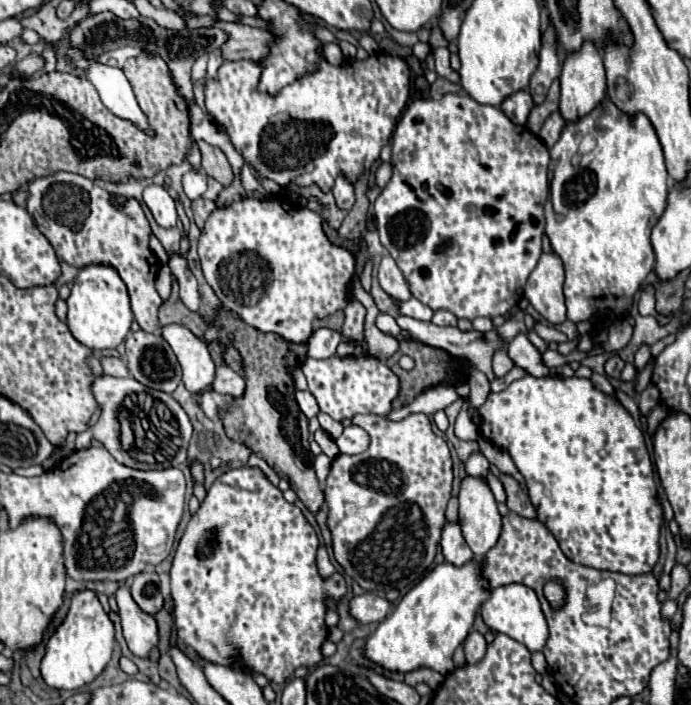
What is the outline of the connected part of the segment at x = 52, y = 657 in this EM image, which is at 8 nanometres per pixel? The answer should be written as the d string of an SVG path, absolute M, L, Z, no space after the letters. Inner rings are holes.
M80 591L72 597L72 607L64 623L56 629L46 645L42 659L42 677L54 689L80 689L92 683L112 657L114 627L98 597L92 591Z

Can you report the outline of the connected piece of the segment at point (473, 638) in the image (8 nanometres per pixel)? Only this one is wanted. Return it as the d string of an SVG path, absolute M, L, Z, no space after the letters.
M472 631L466 637L466 641L464 641L464 651L466 651L466 661L470 665L476 665L478 661L482 661L484 655L486 655L486 641L484 641L484 637L480 633Z

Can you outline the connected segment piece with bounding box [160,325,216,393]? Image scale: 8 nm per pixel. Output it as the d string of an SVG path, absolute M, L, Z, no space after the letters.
M166 325L160 333L178 357L186 389L198 393L210 387L216 379L216 363L206 341L182 325Z

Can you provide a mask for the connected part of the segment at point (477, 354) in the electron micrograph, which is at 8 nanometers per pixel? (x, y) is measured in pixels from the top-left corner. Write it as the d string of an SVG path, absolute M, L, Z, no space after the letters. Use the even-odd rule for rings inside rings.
M396 317L396 323L400 329L408 331L410 337L422 345L428 345L428 347L436 347L436 349L442 349L446 353L450 353L452 357L466 357L474 363L474 367L482 373L486 373L488 381L494 381L494 371L492 370L492 355L496 349L502 347L502 341L498 339L496 331L490 331L486 335L478 333L478 331L468 331L468 333L462 333L458 327L438 327L434 323L424 323L424 321L414 321L412 317Z

